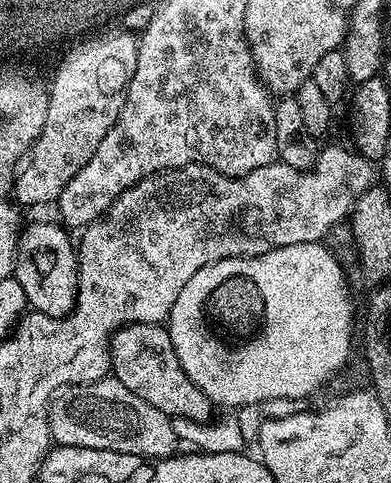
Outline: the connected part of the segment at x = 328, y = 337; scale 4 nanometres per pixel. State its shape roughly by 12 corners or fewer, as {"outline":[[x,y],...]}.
{"outline":[[323,242],[210,262],[165,325],[212,404],[316,393],[351,294]]}

